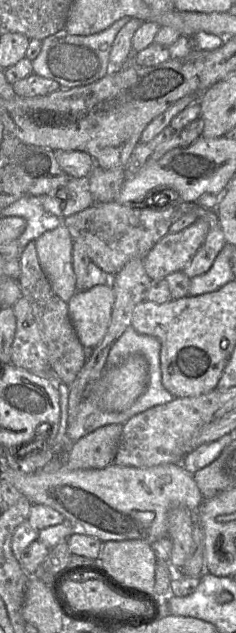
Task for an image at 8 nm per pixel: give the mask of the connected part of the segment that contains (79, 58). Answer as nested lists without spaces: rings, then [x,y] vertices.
[[[124,17],[109,28],[93,35],[71,35],[64,29],[42,40],[41,51],[32,62],[33,73],[58,82],[60,89],[70,89],[96,82],[110,72],[109,56],[116,35],[131,19]]]

